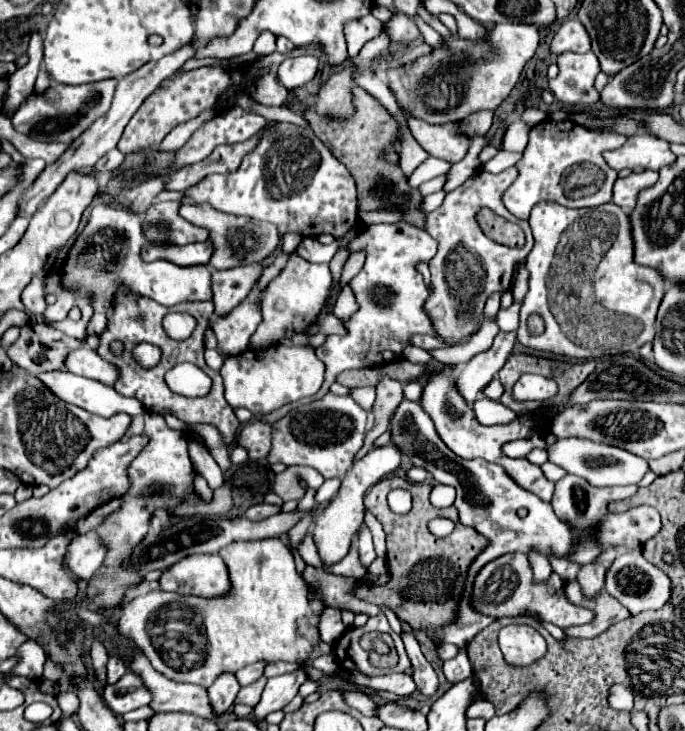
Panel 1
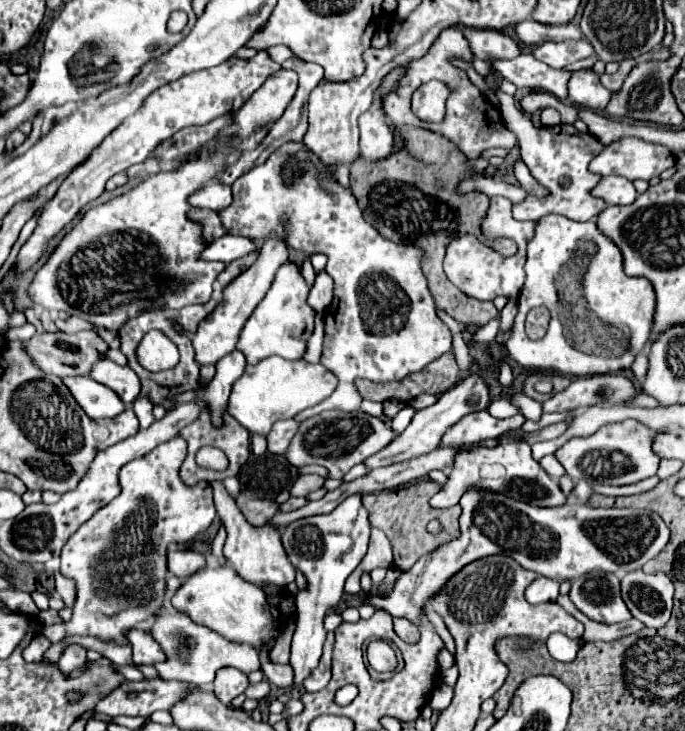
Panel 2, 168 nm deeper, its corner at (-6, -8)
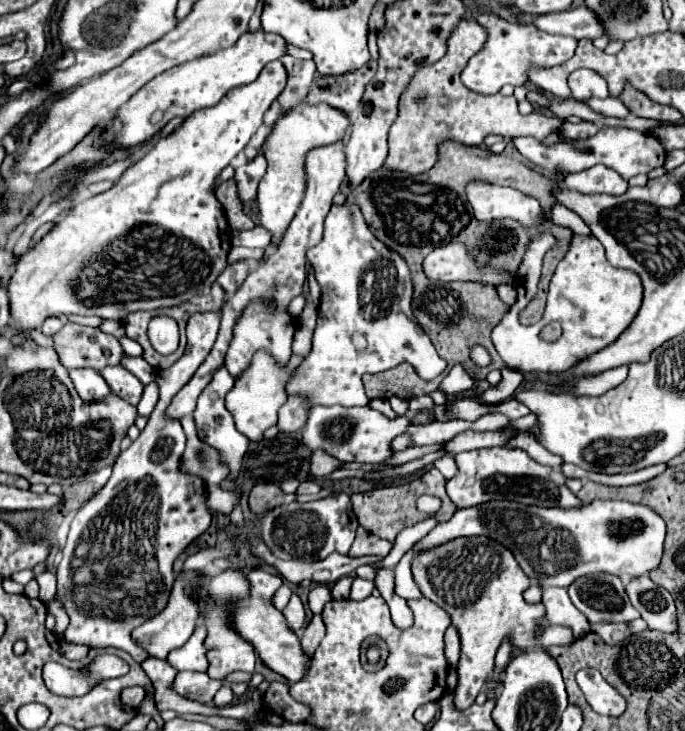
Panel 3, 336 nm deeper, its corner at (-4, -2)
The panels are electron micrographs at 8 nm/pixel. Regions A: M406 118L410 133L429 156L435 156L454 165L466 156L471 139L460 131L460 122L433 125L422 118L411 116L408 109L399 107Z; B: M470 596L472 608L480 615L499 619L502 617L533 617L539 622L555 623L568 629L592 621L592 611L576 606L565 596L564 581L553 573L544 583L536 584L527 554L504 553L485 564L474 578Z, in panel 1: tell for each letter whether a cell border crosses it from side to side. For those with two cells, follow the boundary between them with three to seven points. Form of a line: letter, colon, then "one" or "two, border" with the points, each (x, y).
A: one
B: one

